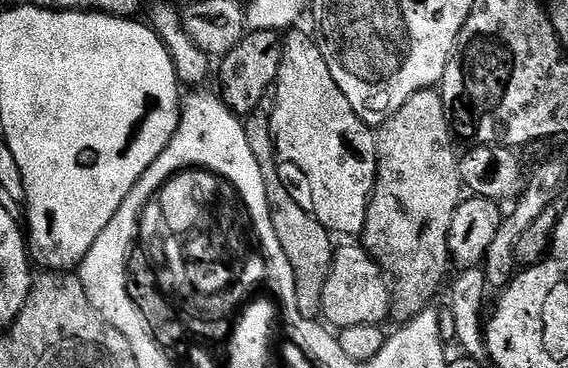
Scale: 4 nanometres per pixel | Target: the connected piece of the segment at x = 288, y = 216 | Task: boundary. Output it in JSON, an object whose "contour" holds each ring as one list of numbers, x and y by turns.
{"contour":[[265,96,263,102,244,121,247,142,251,142,251,150,259,162,259,170,263,170,263,182,267,186,267,202,271,210,271,226,275,226,275,234,279,238,279,246,287,254,287,262,291,262,291,270,295,274,295,303,299,305,299,314,308,320,322,319,323,286,327,286,327,274,331,274,334,237,321,225,315,217,307,214,291,193,287,191,285,179,281,177,281,169,277,163,277,154,273,151,273,135,269,129,269,119,273,113,273,97]]}

